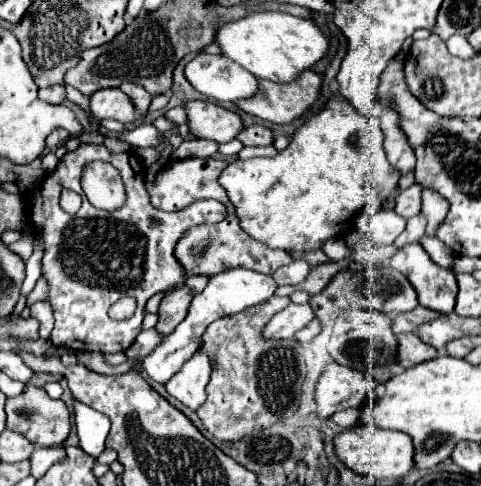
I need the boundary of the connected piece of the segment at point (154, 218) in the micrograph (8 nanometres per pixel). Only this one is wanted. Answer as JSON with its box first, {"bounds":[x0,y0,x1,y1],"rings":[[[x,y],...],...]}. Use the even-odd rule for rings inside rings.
{"bounds":[25,143,225,353],"rings":[[[83,143],[75,151],[67,153],[63,159],[59,159],[57,167],[53,173],[45,175],[45,179],[39,183],[39,189],[35,187],[31,193],[25,195],[25,211],[27,211],[27,221],[35,231],[35,237],[43,245],[43,259],[41,259],[41,277],[47,281],[49,293],[47,293],[47,303],[53,307],[55,315],[55,327],[51,333],[51,343],[57,347],[69,347],[73,351],[99,351],[99,353],[125,353],[137,339],[137,335],[143,331],[143,309],[145,303],[151,295],[159,291],[173,289],[177,285],[183,285],[183,269],[173,257],[173,247],[177,239],[193,225],[201,223],[217,223],[225,217],[225,207],[219,201],[195,201],[189,207],[175,211],[175,213],[165,213],[155,209],[149,203],[149,195],[145,191],[145,169],[141,167],[139,159],[135,153],[109,153],[105,145],[89,145]],[[89,161],[107,161],[111,163],[123,177],[125,189],[127,189],[127,203],[125,207],[119,207],[117,211],[97,211],[87,199],[85,193],[79,185],[81,177],[81,167]],[[61,189],[71,189],[83,197],[83,207],[77,211],[77,215],[69,215],[59,207],[59,195]],[[121,297],[133,297],[137,301],[137,309],[129,319],[115,321],[107,315],[109,307],[121,299]]]}

